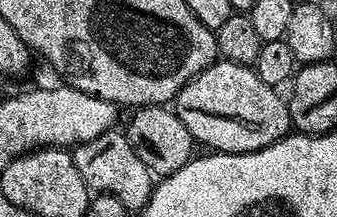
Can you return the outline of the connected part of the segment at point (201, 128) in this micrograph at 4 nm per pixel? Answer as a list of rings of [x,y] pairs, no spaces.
[[[217,60],[192,78],[172,102],[174,113],[199,146],[219,153],[260,151],[291,132],[290,106],[275,86],[261,81],[249,65]]]

